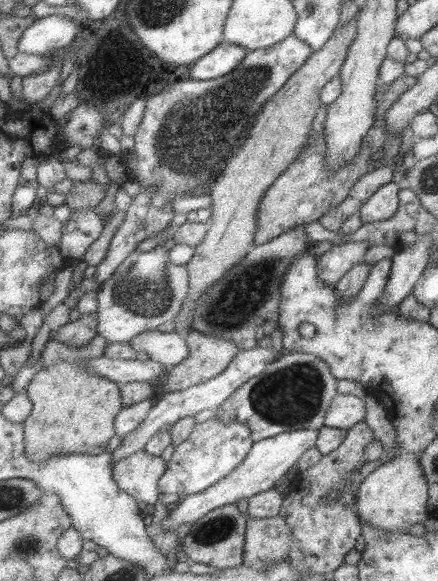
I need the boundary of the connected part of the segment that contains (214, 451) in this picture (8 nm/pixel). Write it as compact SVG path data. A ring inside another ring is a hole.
M218 417L197 424L188 438L175 452L167 463L166 472L159 480L159 489L164 494L198 495L225 479L240 463L246 460L250 450L254 448L252 429L246 424L226 424Z

